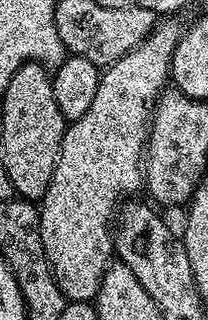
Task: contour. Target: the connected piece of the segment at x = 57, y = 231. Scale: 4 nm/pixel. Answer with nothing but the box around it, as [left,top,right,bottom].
[38,23,182,301]

